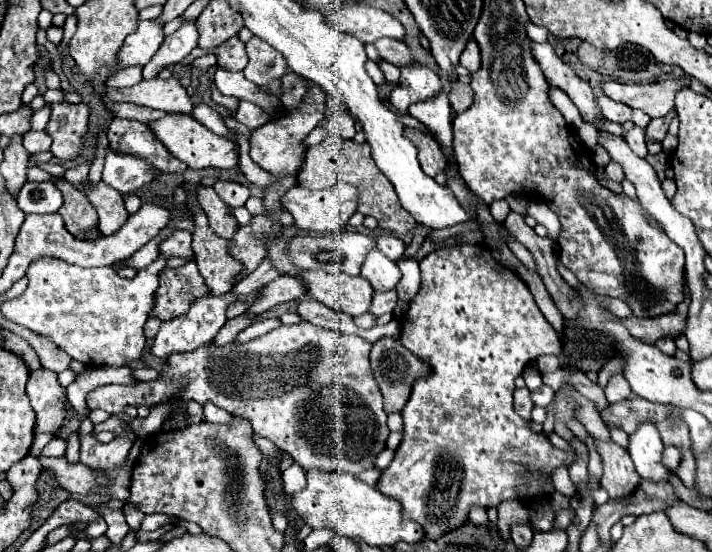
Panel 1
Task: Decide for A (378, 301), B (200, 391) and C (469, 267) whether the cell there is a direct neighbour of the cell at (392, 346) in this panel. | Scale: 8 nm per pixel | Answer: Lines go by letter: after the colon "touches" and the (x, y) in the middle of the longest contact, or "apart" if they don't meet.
A: apart
B: touches (375, 380)
C: touches (418, 376)

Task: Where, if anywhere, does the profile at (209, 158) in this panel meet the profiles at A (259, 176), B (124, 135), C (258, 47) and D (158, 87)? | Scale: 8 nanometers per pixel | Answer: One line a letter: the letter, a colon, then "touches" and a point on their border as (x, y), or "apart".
A: touches (238, 153)
B: touches (166, 146)
C: apart
D: touches (179, 113)

